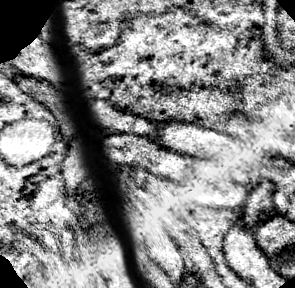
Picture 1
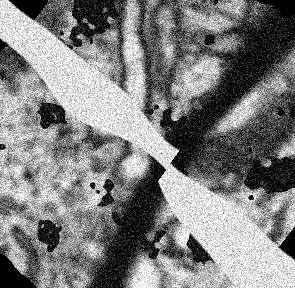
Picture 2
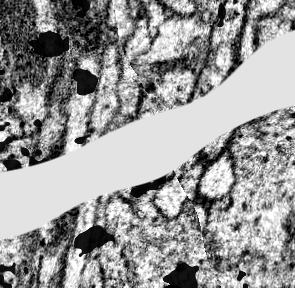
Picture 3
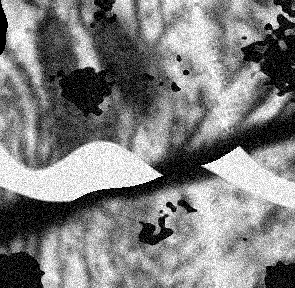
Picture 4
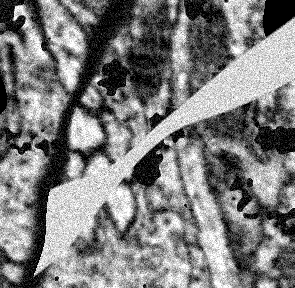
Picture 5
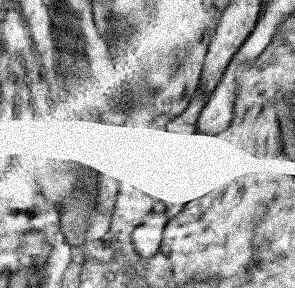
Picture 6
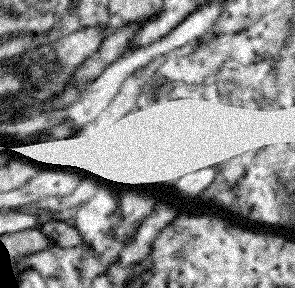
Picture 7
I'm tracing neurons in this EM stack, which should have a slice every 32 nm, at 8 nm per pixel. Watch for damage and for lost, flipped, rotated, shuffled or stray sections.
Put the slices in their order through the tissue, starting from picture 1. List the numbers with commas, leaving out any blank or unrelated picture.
1, 2, 4, 6, 5, 3, 7

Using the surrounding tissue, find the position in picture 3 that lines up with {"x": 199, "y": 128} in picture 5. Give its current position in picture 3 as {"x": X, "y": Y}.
{"x": 53, "y": 84}

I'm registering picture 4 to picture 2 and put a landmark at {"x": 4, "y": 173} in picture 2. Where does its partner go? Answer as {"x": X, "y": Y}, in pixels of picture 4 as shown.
{"x": 239, "y": 213}

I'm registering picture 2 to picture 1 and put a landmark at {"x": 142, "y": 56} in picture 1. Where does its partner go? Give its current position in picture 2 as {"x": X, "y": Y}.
{"x": 28, "y": 183}

